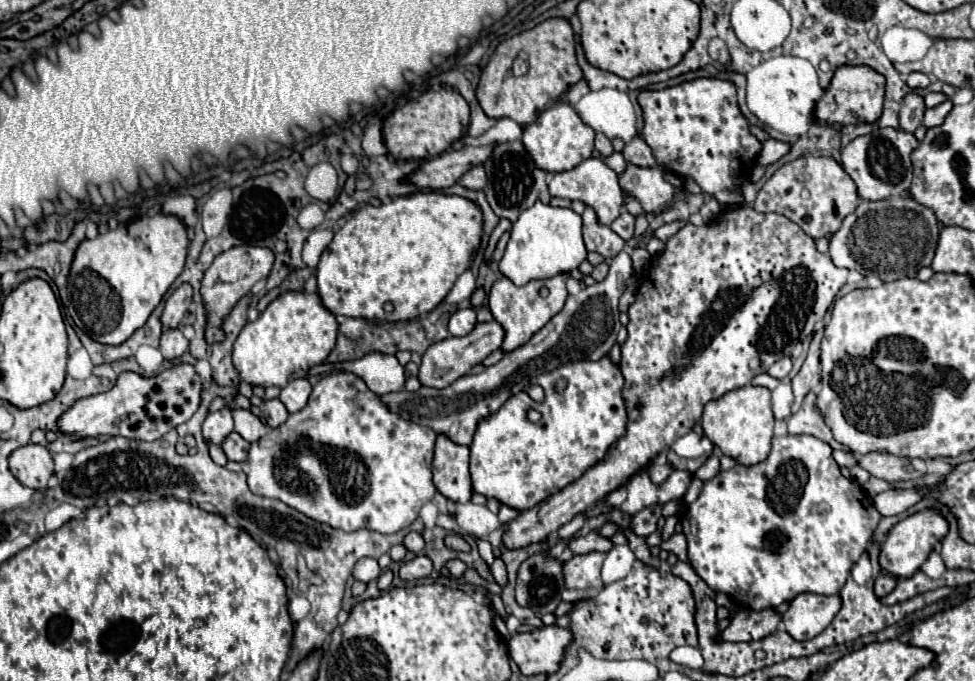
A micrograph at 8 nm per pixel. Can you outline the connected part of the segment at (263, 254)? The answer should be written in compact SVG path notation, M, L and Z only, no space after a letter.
M231 247L229 251L215 257L211 267L205 271L201 281L201 299L207 311L207 325L205 325L205 341L207 343L221 343L225 339L223 321L233 311L237 301L251 291L251 287L265 279L273 267L273 253L265 247Z

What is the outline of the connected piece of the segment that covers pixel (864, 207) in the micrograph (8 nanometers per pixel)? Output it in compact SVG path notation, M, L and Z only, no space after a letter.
M889 197L883 201L863 201L843 219L843 225L829 241L829 255L837 267L877 275L881 281L917 277L921 267L929 267L939 241L939 219L913 197Z

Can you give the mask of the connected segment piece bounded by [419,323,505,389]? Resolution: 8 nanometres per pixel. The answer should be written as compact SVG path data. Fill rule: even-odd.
M477 323L475 329L465 337L449 337L449 339L437 341L423 355L423 361L419 367L419 381L427 387L445 389L459 377L467 375L469 369L481 363L489 353L499 349L503 345L503 339L505 339L505 331L499 323Z

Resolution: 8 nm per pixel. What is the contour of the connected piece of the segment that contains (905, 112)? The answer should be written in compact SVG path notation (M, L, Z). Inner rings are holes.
M909 93L903 99L901 111L899 111L899 125L901 125L901 129L907 131L907 133L913 133L921 125L923 113L925 113L923 97L919 97L917 93Z

